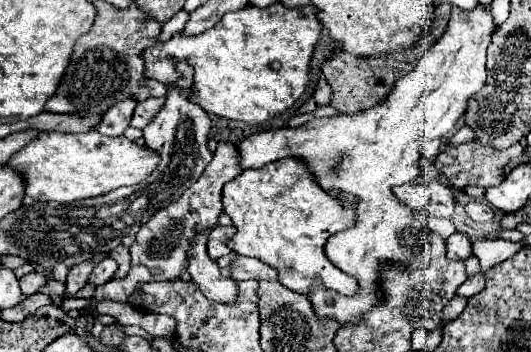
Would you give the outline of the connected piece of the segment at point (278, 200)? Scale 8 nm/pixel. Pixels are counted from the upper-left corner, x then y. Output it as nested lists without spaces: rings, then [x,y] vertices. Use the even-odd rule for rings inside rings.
[[[288,157],[288,159],[280,159],[276,163],[264,165],[264,169],[246,169],[244,173],[240,173],[238,177],[234,177],[232,181],[228,181],[224,185],[222,203],[224,203],[224,211],[230,215],[230,219],[234,221],[234,225],[238,229],[236,235],[228,239],[228,247],[232,251],[236,251],[238,255],[256,257],[256,259],[272,265],[278,271],[278,281],[284,287],[288,287],[300,295],[310,295],[312,283],[316,279],[320,279],[320,283],[326,289],[332,289],[340,295],[348,297],[348,295],[358,293],[360,285],[358,285],[356,277],[344,273],[342,269],[336,269],[336,265],[332,265],[332,261],[328,261],[328,257],[324,253],[324,245],[326,245],[328,237],[348,229],[350,221],[354,221],[352,207],[344,207],[336,197],[326,193],[316,183],[314,175],[302,165],[300,159]]]

